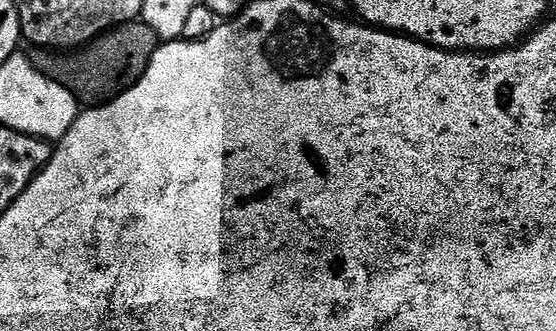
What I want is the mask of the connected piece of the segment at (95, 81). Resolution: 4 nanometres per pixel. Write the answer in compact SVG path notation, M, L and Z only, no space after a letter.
M134 21L118 23L79 47L65 49L60 53L53 49L33 49L28 52L28 56L39 73L66 87L76 97L78 104L100 105L116 99L141 80L158 46L155 29L143 21Z

